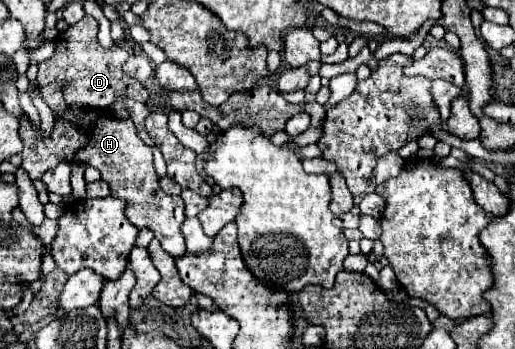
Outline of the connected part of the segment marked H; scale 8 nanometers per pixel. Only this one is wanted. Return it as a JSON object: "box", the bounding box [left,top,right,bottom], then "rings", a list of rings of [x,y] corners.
{"box":[21,82,185,256],"rings":[[[51,82],[47,86],[37,86],[39,94],[55,114],[55,124],[49,138],[29,122],[21,118],[21,140],[23,140],[23,168],[31,180],[39,180],[45,170],[55,168],[59,162],[83,162],[91,164],[101,172],[101,180],[111,186],[111,196],[127,202],[125,216],[137,228],[149,228],[161,242],[163,250],[171,256],[183,256],[185,238],[181,234],[181,224],[185,220],[181,196],[169,196],[161,190],[159,178],[153,168],[153,152],[135,132],[131,118],[115,118],[109,110],[79,108],[77,104],[67,104],[63,100],[63,88],[71,82]]]}

